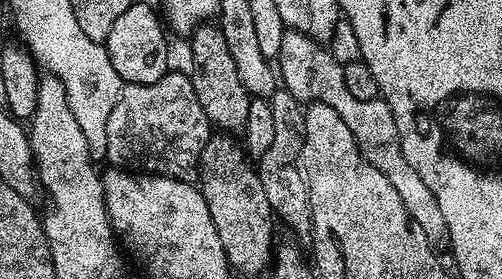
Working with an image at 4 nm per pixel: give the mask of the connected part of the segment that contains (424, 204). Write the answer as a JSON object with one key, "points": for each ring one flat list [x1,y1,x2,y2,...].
{"points":[[288,30,285,38,281,38,281,50,277,57,277,76,282,87,286,88,293,98,301,102,318,102,325,106,333,106,337,114,341,114,341,122,349,126,349,134,357,142,363,157,385,178,389,178,393,190,405,202,405,210,409,210,411,219,421,230,424,241,432,246,448,243,445,217,441,215,441,206,437,206,437,198,433,198,433,190,421,182,421,177,409,162,405,162,401,142,397,134,397,122,393,122,393,110,389,110,387,101,380,98,361,102,361,98,353,98,349,90,345,90,345,74,343,65,333,58,330,47,324,46,320,41,309,38,300,32]]}

